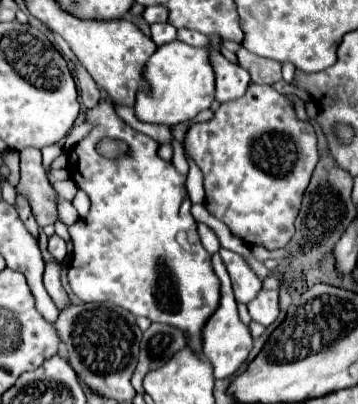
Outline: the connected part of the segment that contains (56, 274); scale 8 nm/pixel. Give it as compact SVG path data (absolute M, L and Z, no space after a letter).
M46 261L46 269L44 269L44 287L46 287L48 295L52 297L52 301L56 303L58 309L64 309L68 305L68 295L60 283L62 267L64 267L64 263Z

